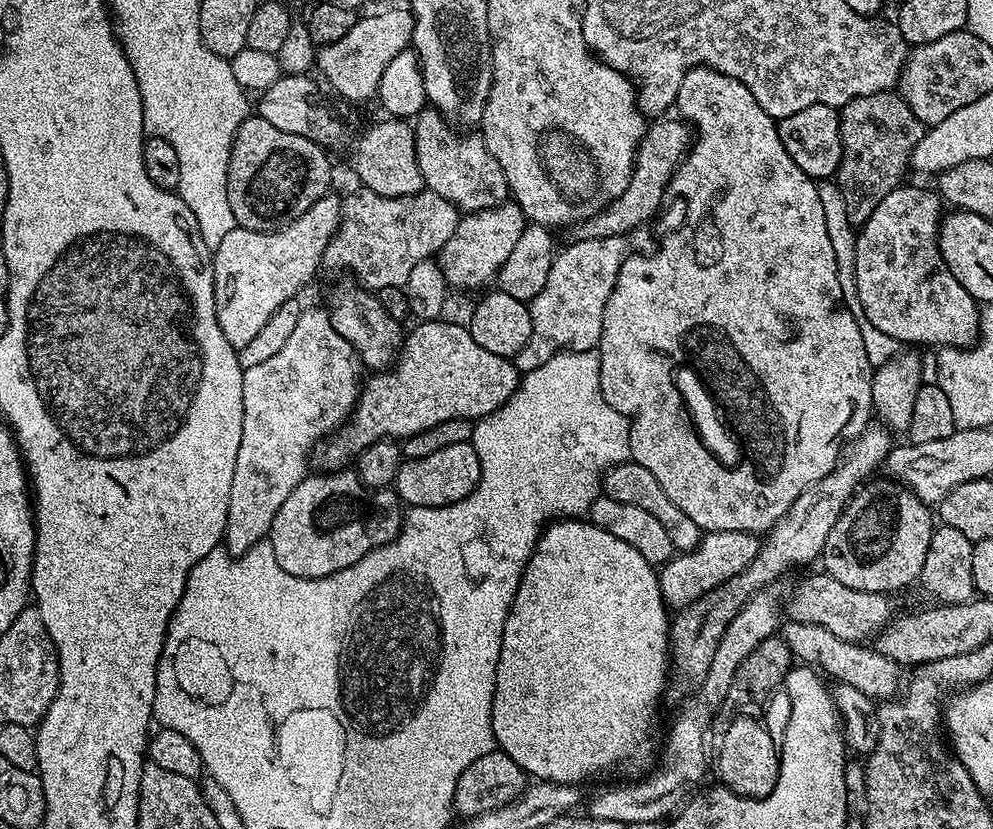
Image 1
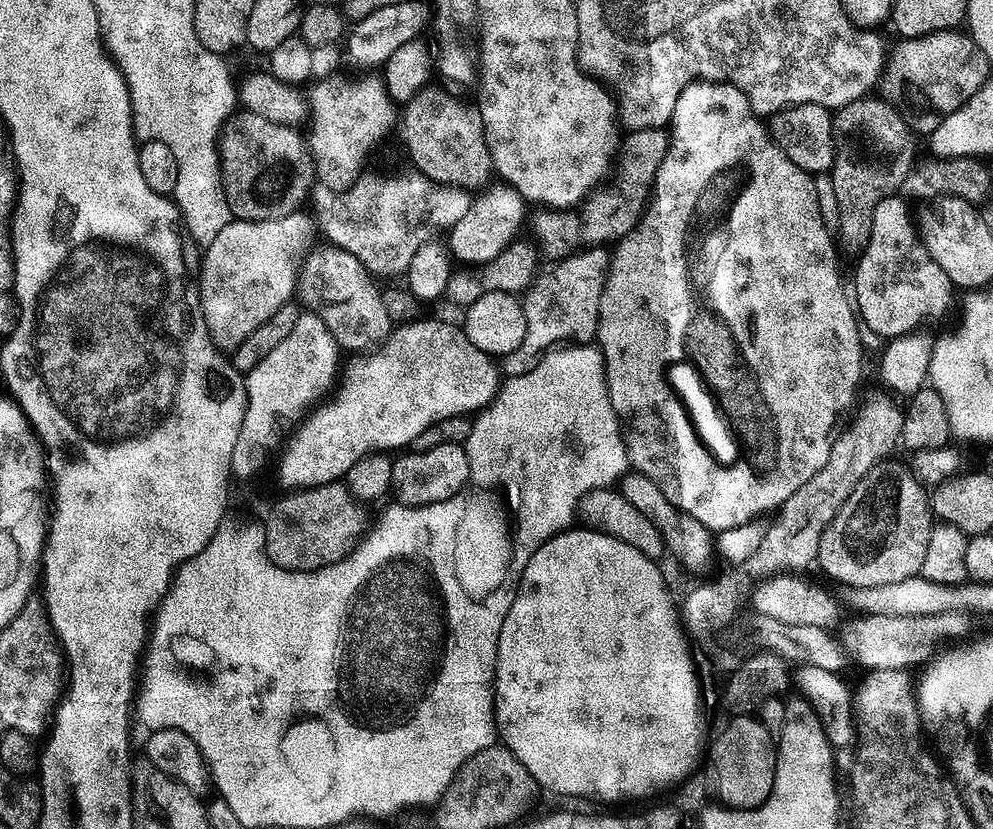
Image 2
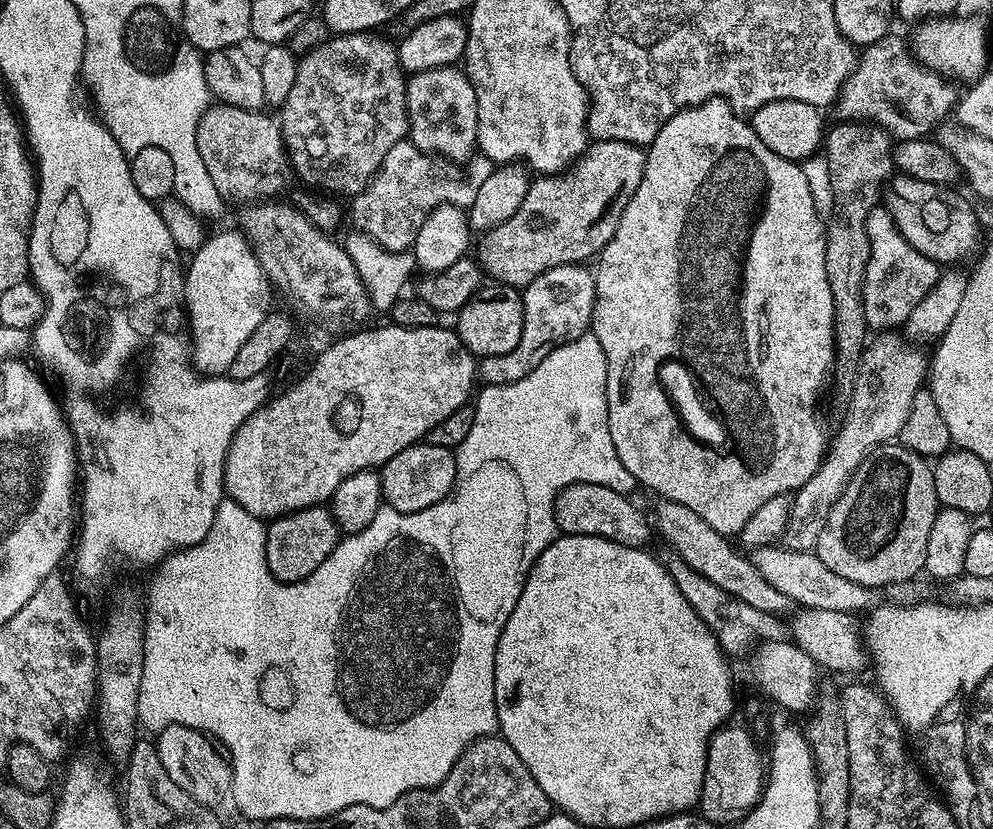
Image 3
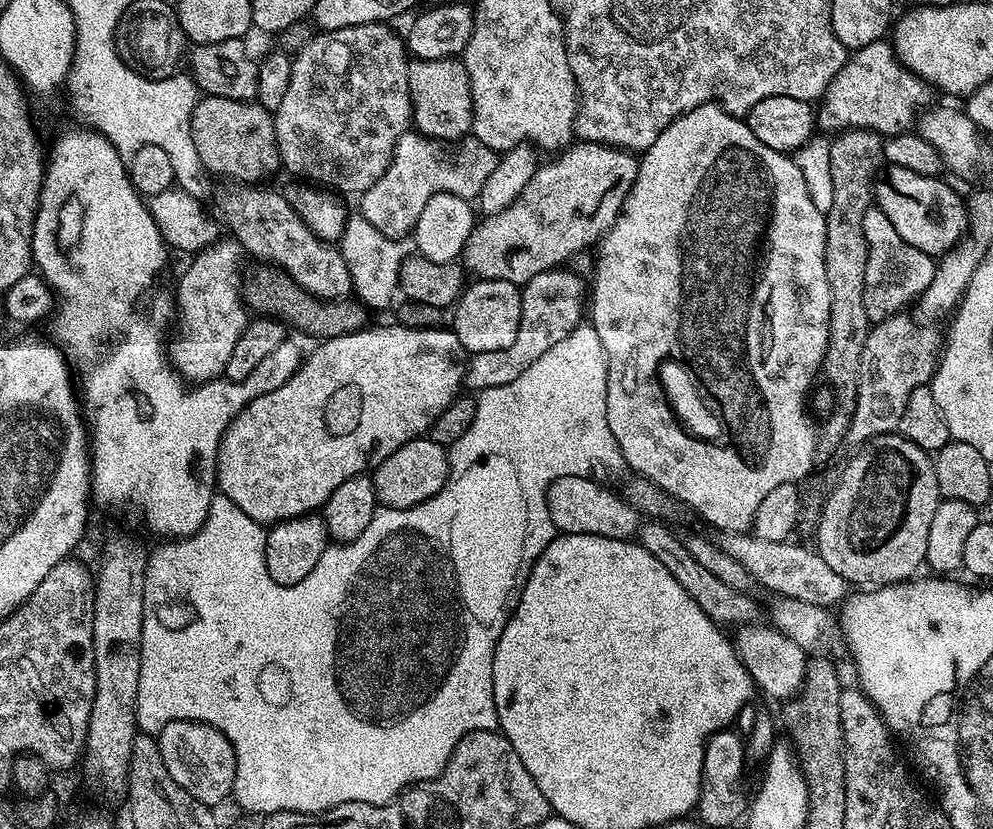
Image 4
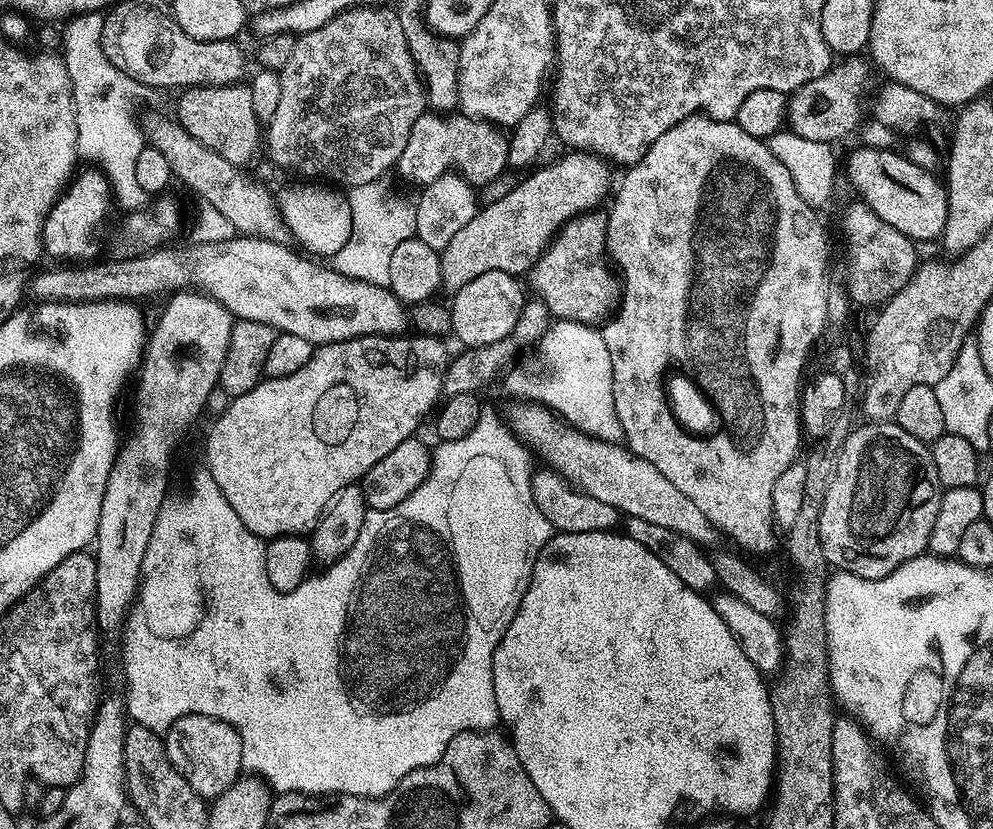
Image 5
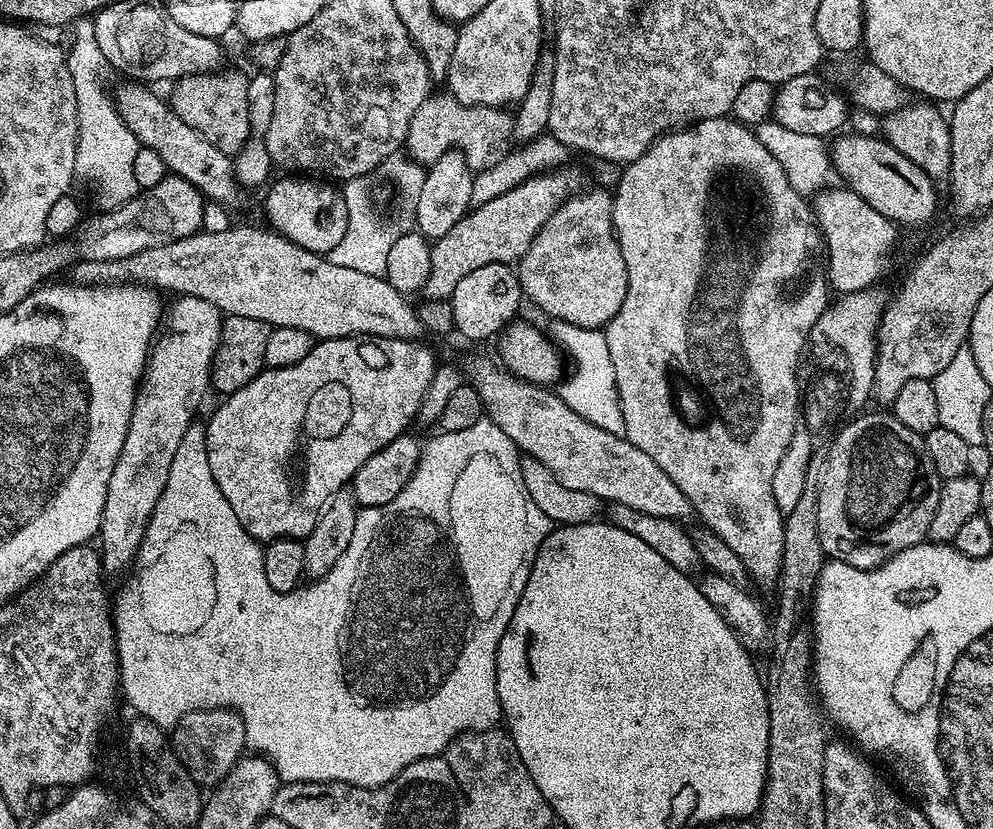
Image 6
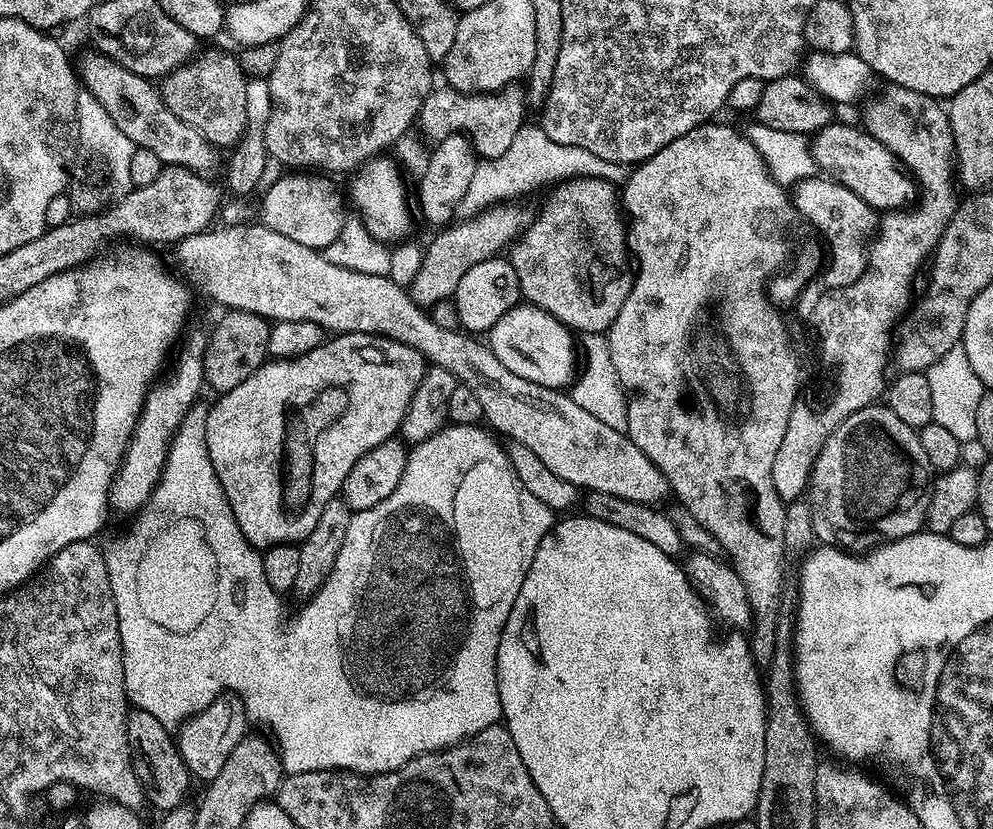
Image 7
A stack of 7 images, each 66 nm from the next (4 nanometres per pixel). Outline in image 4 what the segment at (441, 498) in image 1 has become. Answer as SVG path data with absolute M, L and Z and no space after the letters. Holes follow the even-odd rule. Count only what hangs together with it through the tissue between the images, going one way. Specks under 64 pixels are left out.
M430 438L406 442L371 473L377 501L386 508L413 508L436 496L448 481L448 448Z

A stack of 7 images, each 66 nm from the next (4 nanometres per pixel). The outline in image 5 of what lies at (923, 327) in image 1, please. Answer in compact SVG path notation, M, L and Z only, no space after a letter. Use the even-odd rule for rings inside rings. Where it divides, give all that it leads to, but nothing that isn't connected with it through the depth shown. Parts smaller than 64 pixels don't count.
M855 203L848 210L848 260L852 265L848 268L846 287L853 305L876 310L917 275L917 245L906 234L894 230L890 222L882 222L868 204Z

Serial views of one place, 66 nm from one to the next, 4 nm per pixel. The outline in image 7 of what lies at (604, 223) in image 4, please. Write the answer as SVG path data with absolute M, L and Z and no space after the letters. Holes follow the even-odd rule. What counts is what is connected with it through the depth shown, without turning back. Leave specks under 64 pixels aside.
M500 206L487 208L470 222L453 223L437 231L440 233L429 242L428 249L423 249L417 276L410 285L410 295L415 304L428 310L433 304L453 299L458 282L462 282L462 274L466 274L466 270L478 266L478 262L486 262L491 256L501 255L515 241L522 223L518 217L502 209Z

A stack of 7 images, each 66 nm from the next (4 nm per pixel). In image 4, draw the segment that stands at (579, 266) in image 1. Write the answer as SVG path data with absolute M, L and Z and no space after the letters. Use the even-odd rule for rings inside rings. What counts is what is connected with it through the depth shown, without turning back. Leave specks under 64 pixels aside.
M559 268L544 271L523 285L520 293L522 318L519 320L518 335L505 349L475 352L469 357L465 369L465 385L470 386L471 391L481 392L514 382L550 346L568 337L573 329L579 327L583 319L582 304L586 302L586 284L568 270Z

